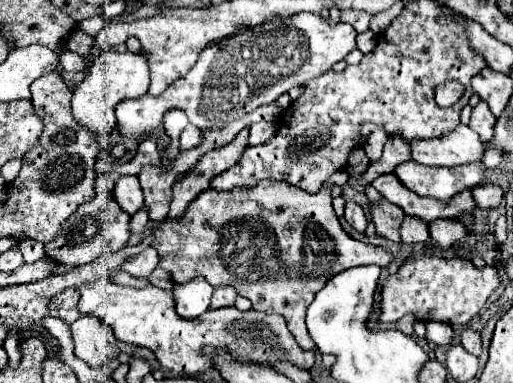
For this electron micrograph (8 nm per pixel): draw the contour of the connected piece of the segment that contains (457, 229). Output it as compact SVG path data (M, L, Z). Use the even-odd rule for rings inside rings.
M435 219L429 223L429 233L441 249L449 249L453 243L461 241L467 235L467 229L455 219Z

